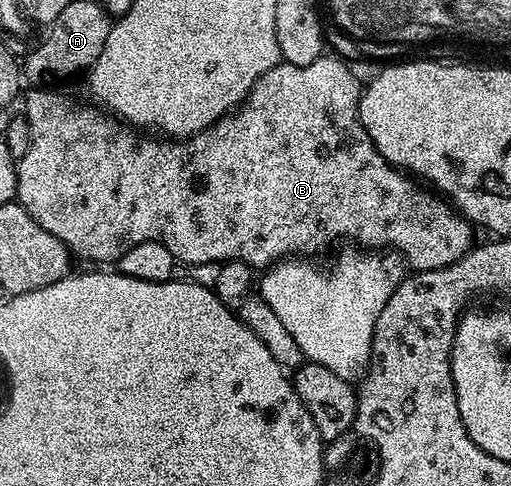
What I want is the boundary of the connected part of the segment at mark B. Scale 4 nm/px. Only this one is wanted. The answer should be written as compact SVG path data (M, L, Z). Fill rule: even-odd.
M324 54L316 62L308 62L308 66L292 66L285 62L272 66L268 74L264 74L255 82L250 93L233 114L221 116L212 127L205 128L202 132L197 132L181 142L175 142L170 138L142 140L141 131L103 114L97 107L94 109L85 108L82 104L66 104L65 98L60 93L54 92L58 90L47 90L42 86L34 86L29 90L31 92L26 96L24 117L31 130L31 145L28 146L28 152L16 160L18 169L16 200L24 210L28 210L28 214L36 223L44 226L44 230L48 230L48 234L56 234L56 238L60 238L60 242L64 242L75 257L83 256L86 260L99 260L102 263L99 265L106 266L109 265L106 264L109 260L110 263L116 262L121 256L128 254L132 246L140 246L140 242L151 240L168 246L175 261L182 266L239 260L255 270L262 270L287 258L313 257L315 255L313 252L328 247L333 240L338 240L341 236L351 236L354 239L351 241L355 245L365 246L370 250L382 250L389 246L401 255L411 269L423 272L433 268L443 268L456 262L465 252L470 251L475 243L475 229L453 204L447 202L441 195L435 194L429 187L423 186L417 179L411 178L401 168L386 163L380 150L376 150L372 138L368 138L364 126L358 120L360 80L350 73L350 68L344 61L337 60L330 54Z

